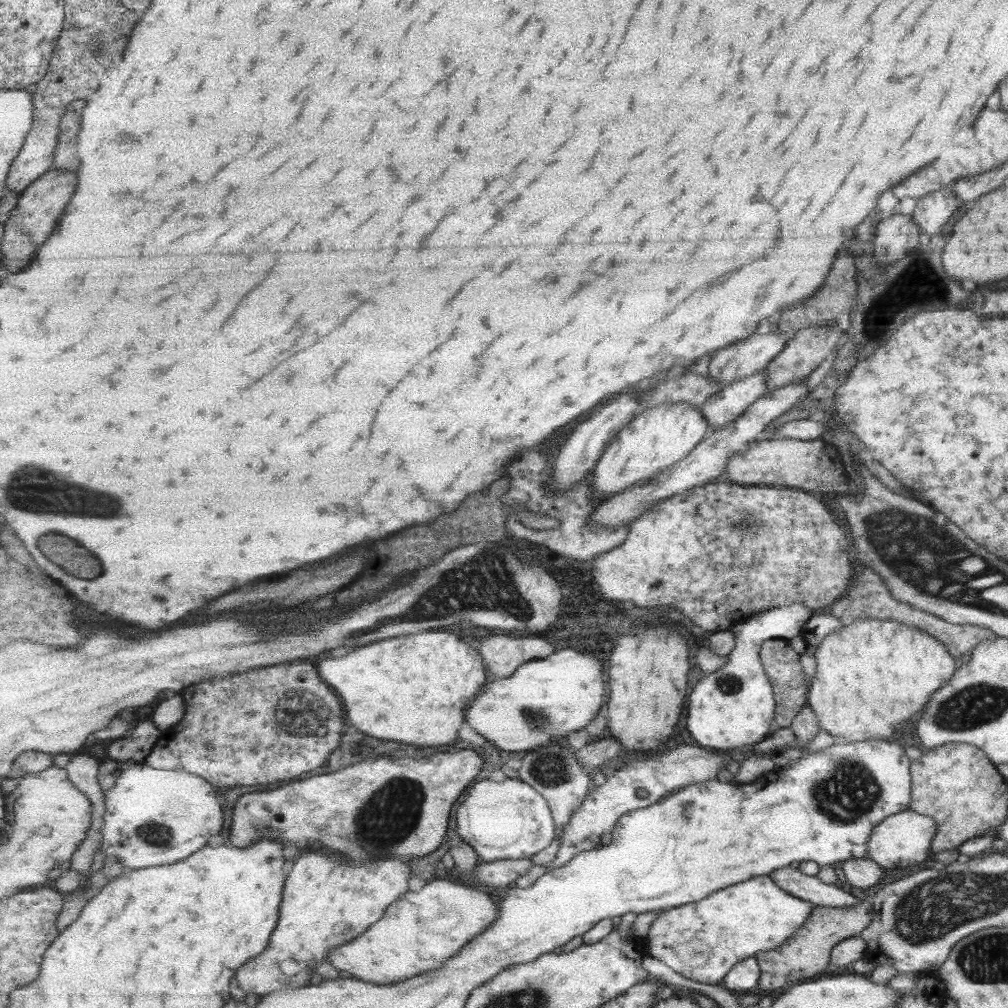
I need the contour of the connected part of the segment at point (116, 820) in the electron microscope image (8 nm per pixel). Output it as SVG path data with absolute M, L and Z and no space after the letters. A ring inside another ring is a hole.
M145 762L135 763L119 772L117 784L105 794L101 848L104 860L116 856L135 870L175 864L205 848L209 838L221 834L227 824L215 788L186 771L159 770Z

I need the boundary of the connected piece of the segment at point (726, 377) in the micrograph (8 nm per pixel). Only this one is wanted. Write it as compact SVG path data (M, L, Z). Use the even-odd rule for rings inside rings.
M779 332L761 336L753 333L744 340L715 352L709 360L706 376L727 386L744 376L763 371L790 337L791 334Z

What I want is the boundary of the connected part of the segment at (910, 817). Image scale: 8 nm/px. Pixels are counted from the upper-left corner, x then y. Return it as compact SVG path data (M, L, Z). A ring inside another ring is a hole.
M906 809L883 819L871 829L866 844L865 858L873 859L873 862L883 870L903 868L908 864L919 864L927 859L930 842L935 833L935 823L929 816L921 816L921 814Z

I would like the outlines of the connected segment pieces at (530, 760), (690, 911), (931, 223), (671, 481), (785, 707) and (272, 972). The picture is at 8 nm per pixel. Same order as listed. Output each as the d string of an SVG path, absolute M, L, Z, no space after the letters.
M559 744L546 747L543 745L537 746L535 749L527 752L521 762L519 762L521 764L521 770L517 770L519 773L518 778L523 780L523 782L529 783L547 799L554 821L556 822L555 840L547 849L538 852L536 856L531 858L535 865L550 866L556 860L561 846L564 826L567 826L571 820L571 816L579 811L579 808L583 805L583 801L593 788L593 772L585 769L585 766L581 765L579 759L573 755L573 751L571 747L565 748L559 746Z
M767 875L752 877L727 889L717 890L692 904L693 906L689 904L661 911L649 927L647 937L640 940L641 948L648 946L651 956L686 978L701 984L716 985L737 961L756 956L757 953L763 953L765 950L773 950L786 942L793 932L804 924L814 909L810 902L795 898L781 890Z
M951 185L934 190L926 194L923 198L917 199L916 206L911 216L914 220L912 225L918 228L920 232L922 231L927 234L929 239L935 237L936 234L940 234L942 226L949 220L951 214L955 212L955 208L959 208L959 206L961 206L961 201L952 193Z
M806 378L798 379L798 382L790 382L781 388L774 388L757 398L755 402L747 406L747 408L735 418L730 420L725 426L713 428L712 432L708 432L702 441L695 447L695 450L688 454L681 462L677 462L673 466L667 468L654 476L648 478L643 484L638 484L621 494L612 496L610 499L603 501L593 512L590 518L592 522L606 526L607 529L613 529L614 526L622 524L631 524L634 520L641 518L648 510L657 506L660 502L675 496L693 490L694 488L703 486L708 482L714 482L717 476L724 474L724 468L728 458L736 452L745 452L751 448L751 443L755 442L757 434L761 432L777 416L785 413L789 408L794 407L797 403L804 400L807 393Z
M767 639L760 646L758 658L763 666L764 673L769 679L774 698L773 727L789 727L792 718L806 704L808 680L801 670L798 654L791 649L788 639Z
M305 850L290 862L292 871L286 879L279 922L269 946L235 976L245 993L253 992L261 998L276 990L311 984L314 968L327 961L334 948L363 934L409 890L409 878L413 875L405 858L388 856L377 862L355 864L340 852L329 852Z

